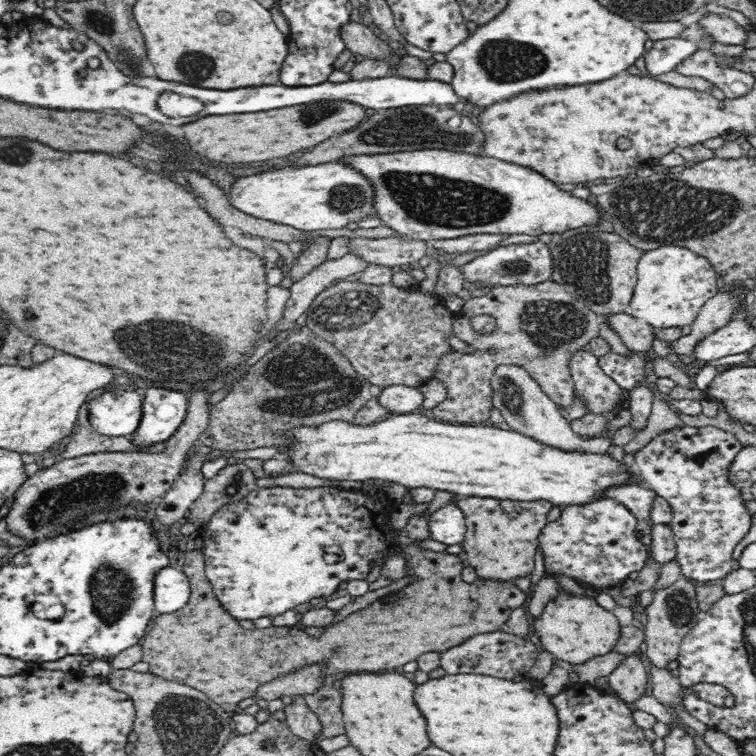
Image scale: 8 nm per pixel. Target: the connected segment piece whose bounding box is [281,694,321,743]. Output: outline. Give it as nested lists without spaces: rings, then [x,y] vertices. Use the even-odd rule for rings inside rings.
[[[292,695],[291,702],[283,704],[281,709],[292,733],[312,743],[318,742],[319,734],[321,733],[320,723],[318,717],[305,703],[303,695]]]

